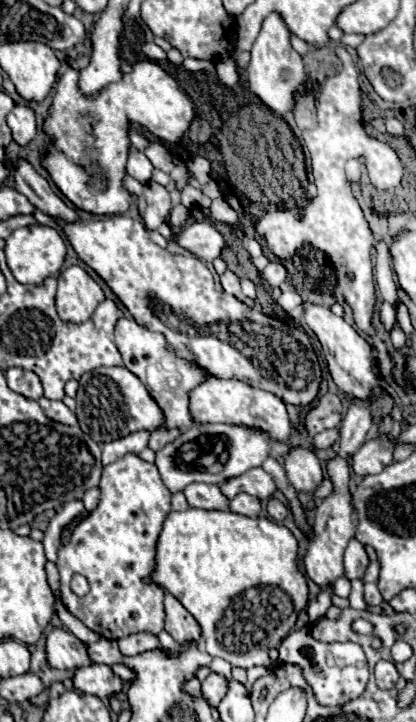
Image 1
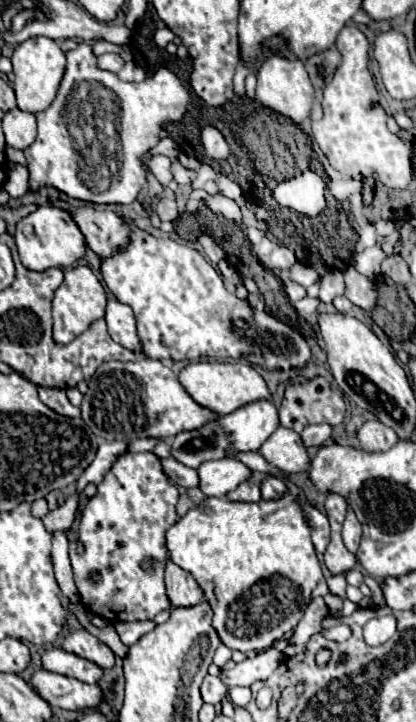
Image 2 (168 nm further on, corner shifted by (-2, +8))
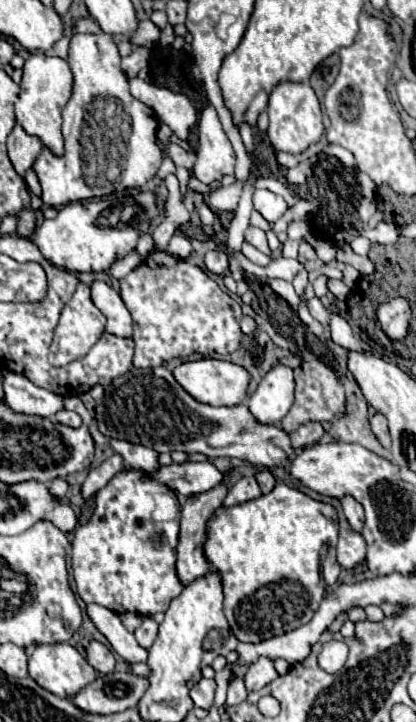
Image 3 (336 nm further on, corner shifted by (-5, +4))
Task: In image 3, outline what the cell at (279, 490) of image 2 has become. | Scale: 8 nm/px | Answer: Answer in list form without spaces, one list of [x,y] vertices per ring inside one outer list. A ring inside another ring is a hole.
[[[265,468],[265,470],[259,470],[259,472],[255,474],[255,478],[257,478],[259,488],[261,488],[263,494],[267,494],[267,492],[273,490],[273,486],[275,486],[275,478],[273,478],[273,474],[271,474],[267,468]]]

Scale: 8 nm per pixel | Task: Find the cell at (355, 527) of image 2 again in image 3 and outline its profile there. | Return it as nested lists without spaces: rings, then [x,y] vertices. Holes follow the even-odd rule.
[[[343,496],[343,498],[341,498],[341,506],[343,506],[343,514],[345,514],[345,518],[349,520],[351,528],[353,528],[355,532],[361,532],[361,530],[363,530],[363,522],[365,522],[363,506],[361,506],[353,496]]]

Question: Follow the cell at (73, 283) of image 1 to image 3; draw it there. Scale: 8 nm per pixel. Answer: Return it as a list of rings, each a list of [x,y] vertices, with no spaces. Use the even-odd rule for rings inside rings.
[[[79,284],[73,298],[71,298],[71,302],[61,312],[61,320],[59,320],[57,328],[55,328],[55,336],[53,336],[53,342],[51,342],[49,362],[53,366],[67,366],[69,362],[83,358],[91,350],[91,346],[99,340],[99,336],[103,332],[105,332],[105,316],[93,304],[93,300],[89,296],[89,286]]]

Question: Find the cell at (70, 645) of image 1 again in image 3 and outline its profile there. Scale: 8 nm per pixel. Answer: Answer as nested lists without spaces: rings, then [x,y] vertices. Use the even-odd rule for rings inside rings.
[[[91,640],[87,648],[87,662],[101,674],[111,674],[115,670],[115,658],[111,650],[97,640]]]

